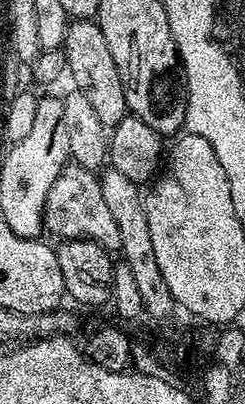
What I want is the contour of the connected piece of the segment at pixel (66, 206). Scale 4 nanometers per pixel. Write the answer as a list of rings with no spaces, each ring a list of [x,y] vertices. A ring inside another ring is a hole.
[[[70,162],[61,171],[60,177],[53,182],[49,189],[48,201],[45,205],[45,217],[43,219],[45,230],[58,236],[61,240],[90,239],[100,244],[107,251],[114,253],[121,250],[120,229],[116,220],[112,218],[112,212],[104,202],[104,193],[99,176],[80,166],[76,162]]]

